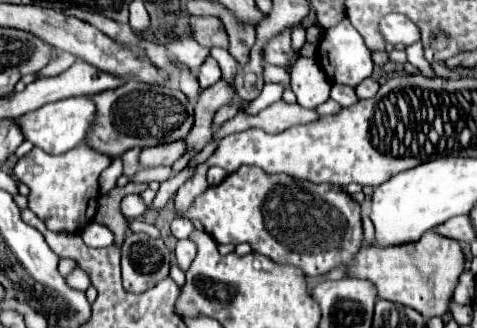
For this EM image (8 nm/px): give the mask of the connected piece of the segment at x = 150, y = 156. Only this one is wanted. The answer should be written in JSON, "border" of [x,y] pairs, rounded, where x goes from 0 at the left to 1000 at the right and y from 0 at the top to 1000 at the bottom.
{"border":[[[386,430],[327,442],[327,448],[306,448],[294,466],[294,509],[302,509],[302,515],[335,509],[335,503],[356,509],[382,466],[386,466]]]}

